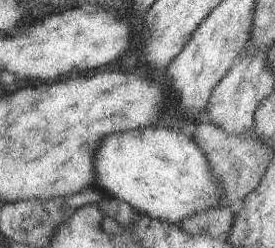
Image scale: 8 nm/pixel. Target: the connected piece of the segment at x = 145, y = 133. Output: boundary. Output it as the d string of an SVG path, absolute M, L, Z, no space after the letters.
M156 125L106 134L97 146L94 182L103 194L126 202L137 213L176 225L182 218L218 204L218 184L193 139Z

